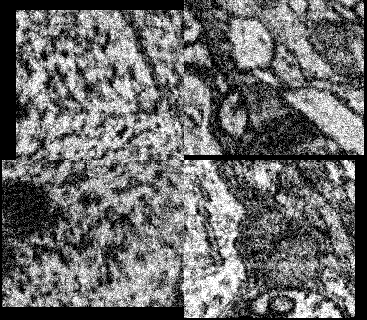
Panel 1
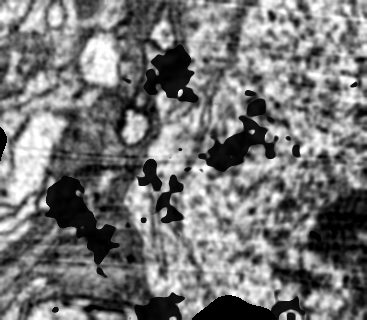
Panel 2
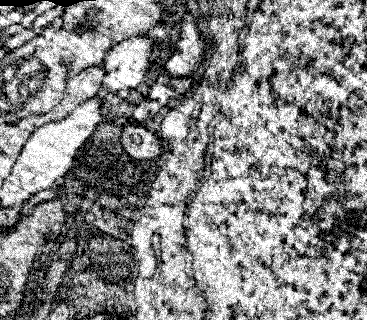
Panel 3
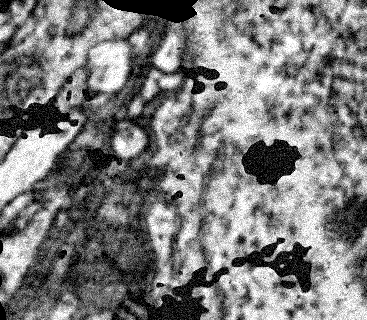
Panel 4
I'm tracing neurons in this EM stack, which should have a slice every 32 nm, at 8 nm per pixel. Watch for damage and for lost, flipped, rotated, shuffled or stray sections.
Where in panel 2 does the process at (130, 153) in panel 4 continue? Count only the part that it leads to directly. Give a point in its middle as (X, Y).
(134, 131)

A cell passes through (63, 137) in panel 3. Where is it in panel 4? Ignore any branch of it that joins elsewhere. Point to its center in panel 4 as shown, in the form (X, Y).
(35, 154)

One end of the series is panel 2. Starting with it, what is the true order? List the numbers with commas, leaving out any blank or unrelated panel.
2, 1, 4, 3

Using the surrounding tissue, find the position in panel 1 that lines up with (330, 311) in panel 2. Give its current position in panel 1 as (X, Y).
(39, 277)

